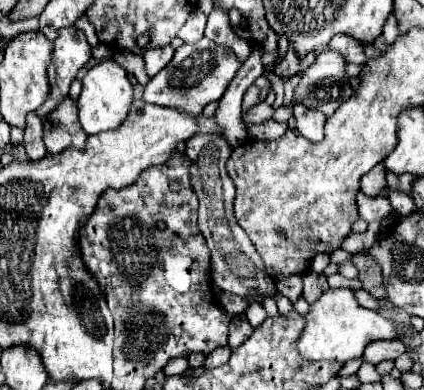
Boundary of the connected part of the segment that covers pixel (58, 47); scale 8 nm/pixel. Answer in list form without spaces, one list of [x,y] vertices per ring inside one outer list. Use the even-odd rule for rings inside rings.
[[[65,30],[65,36],[59,36],[55,40],[53,48],[53,60],[47,68],[47,78],[49,78],[49,94],[43,106],[35,112],[39,118],[47,118],[51,110],[69,92],[71,82],[77,78],[77,72],[83,64],[87,64],[91,58],[91,46],[81,30]]]

